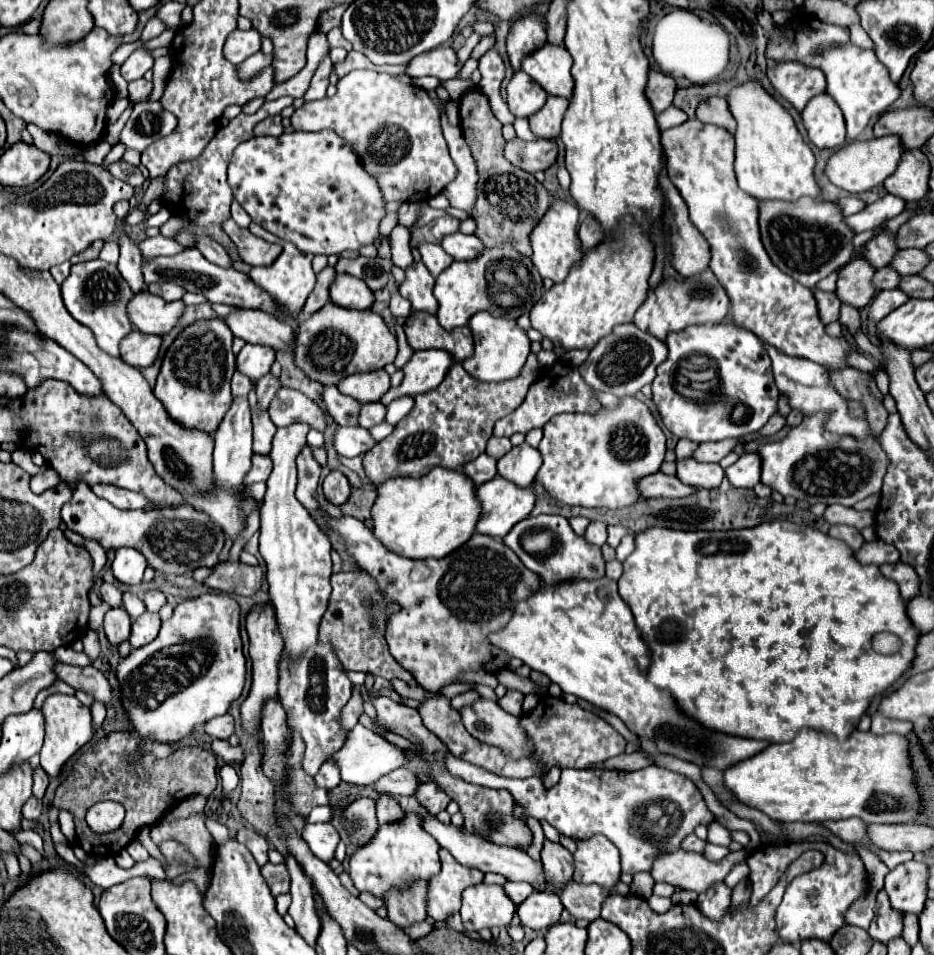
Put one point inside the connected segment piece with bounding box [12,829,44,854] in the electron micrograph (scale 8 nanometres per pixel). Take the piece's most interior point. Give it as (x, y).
(31, 837)

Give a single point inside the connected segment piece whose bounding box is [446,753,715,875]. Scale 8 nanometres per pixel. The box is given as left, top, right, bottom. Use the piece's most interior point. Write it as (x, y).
(644, 813)

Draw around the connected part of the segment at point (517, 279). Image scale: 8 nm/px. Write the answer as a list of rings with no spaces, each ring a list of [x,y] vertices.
[[[496,247],[486,249],[474,261],[454,261],[436,279],[434,297],[440,303],[436,317],[446,331],[466,325],[478,311],[494,311],[496,317],[518,319],[540,301],[542,277],[528,257],[518,255],[512,247]]]

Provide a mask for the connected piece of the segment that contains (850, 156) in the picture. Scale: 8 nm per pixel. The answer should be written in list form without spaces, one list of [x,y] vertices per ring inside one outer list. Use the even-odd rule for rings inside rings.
[[[888,135],[888,137],[880,137],[880,139],[870,139],[870,141],[856,141],[856,143],[848,143],[842,149],[834,151],[830,155],[830,159],[826,161],[824,167],[824,175],[840,189],[848,191],[848,193],[862,193],[862,191],[870,191],[872,187],[880,185],[888,175],[894,173],[896,161],[900,159],[900,155],[904,153],[900,139],[896,139],[896,135]]]

